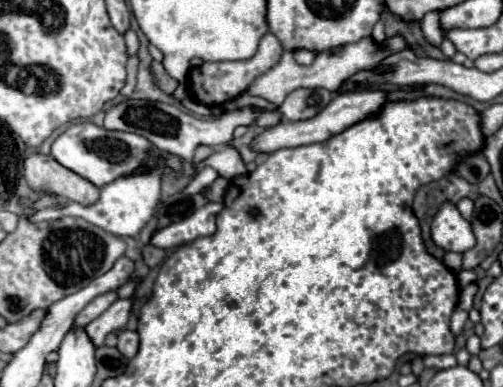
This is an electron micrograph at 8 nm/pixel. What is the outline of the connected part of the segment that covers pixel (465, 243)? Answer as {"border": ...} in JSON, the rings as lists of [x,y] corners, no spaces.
{"border":[[[444,201],[432,221],[432,239],[444,251],[466,251],[474,247],[474,233],[470,223],[460,215],[458,207]]]}

